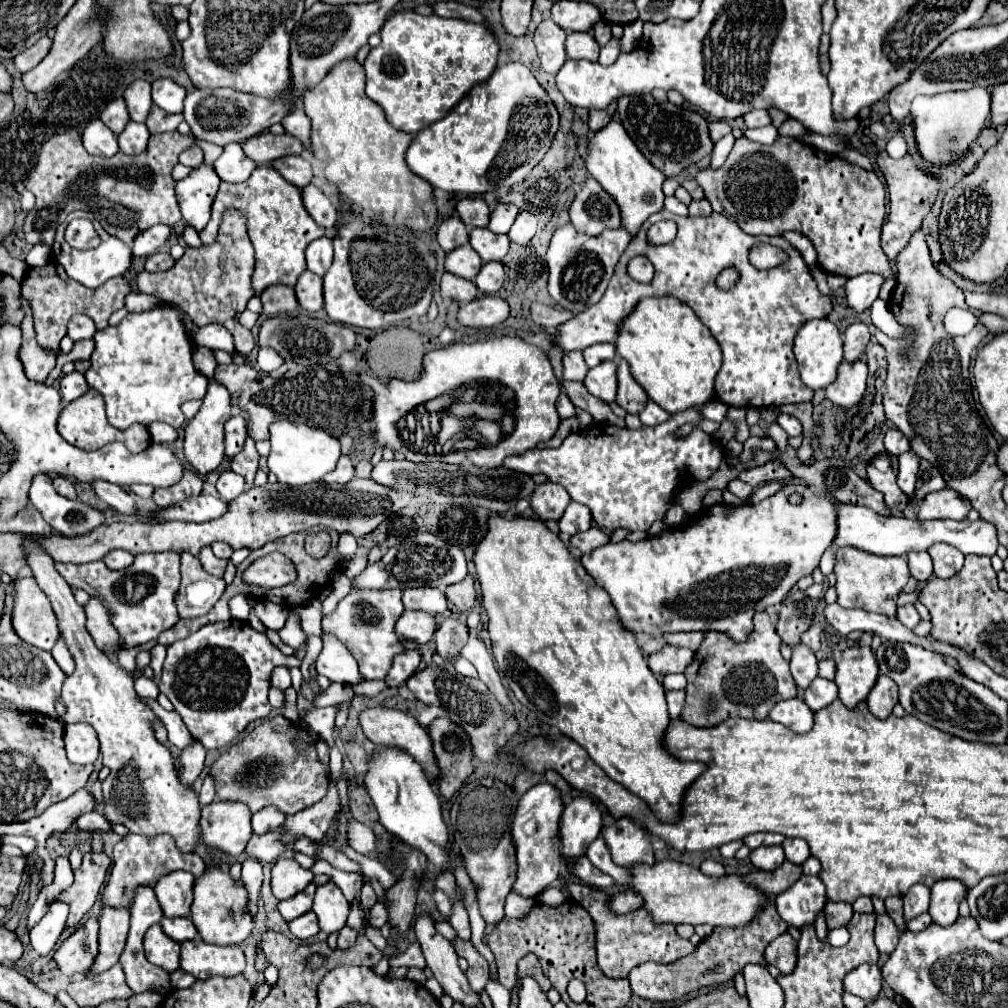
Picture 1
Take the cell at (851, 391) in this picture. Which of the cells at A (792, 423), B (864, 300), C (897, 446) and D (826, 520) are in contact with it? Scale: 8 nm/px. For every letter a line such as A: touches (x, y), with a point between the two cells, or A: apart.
A: apart
B: apart
C: apart
D: apart

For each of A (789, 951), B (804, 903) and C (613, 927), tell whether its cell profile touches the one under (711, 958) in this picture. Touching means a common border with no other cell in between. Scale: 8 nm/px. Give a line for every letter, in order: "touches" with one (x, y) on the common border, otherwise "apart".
A: touches (769, 943)
B: touches (779, 914)
C: touches (660, 963)

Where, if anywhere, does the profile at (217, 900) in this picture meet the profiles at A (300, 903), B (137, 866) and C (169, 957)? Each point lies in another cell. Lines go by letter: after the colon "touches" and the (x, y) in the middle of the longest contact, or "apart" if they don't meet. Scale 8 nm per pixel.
A: apart
B: touches (202, 873)
C: apart

